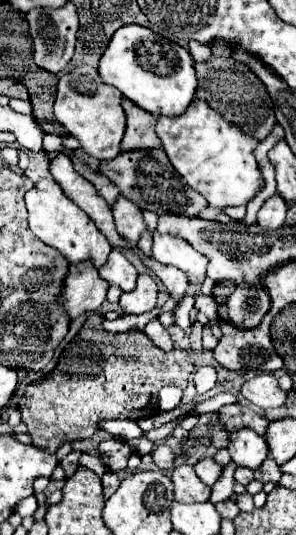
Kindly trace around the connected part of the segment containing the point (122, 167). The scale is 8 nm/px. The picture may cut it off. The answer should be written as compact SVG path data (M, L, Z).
M164 149L122 151L118 157L114 157L110 161L100 161L98 173L108 177L120 189L122 197L130 199L140 209L148 209L158 215L174 213L174 215L196 217L206 207L204 199L194 189L184 185L184 179L176 173L176 169L168 161Z

